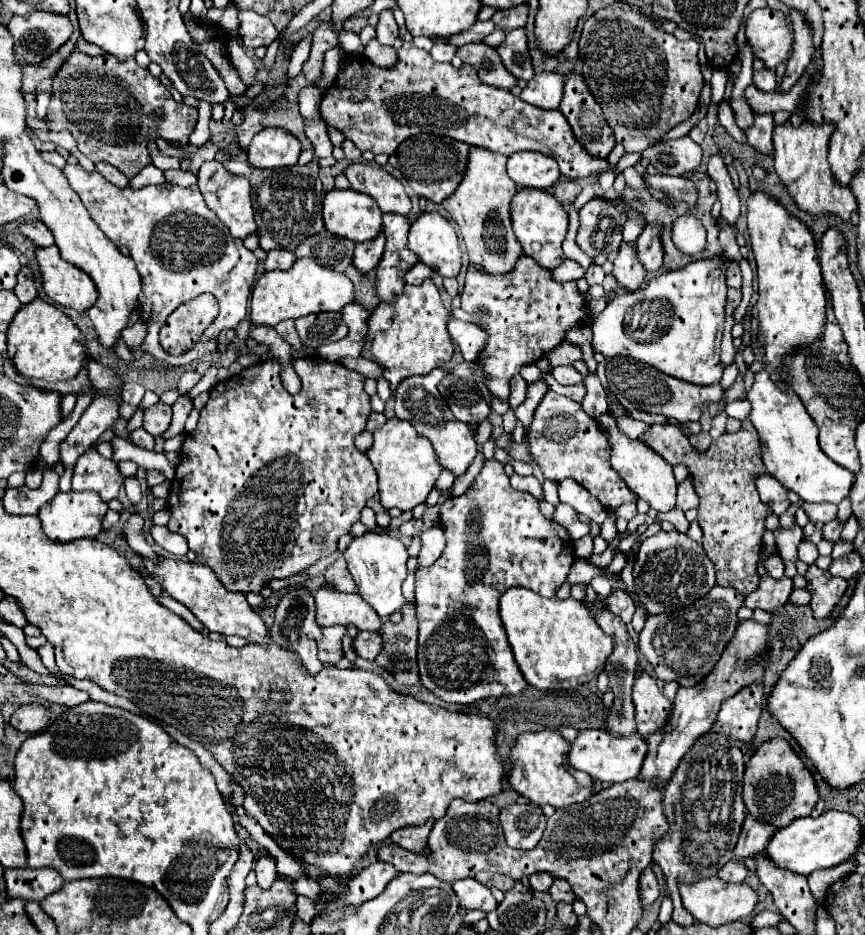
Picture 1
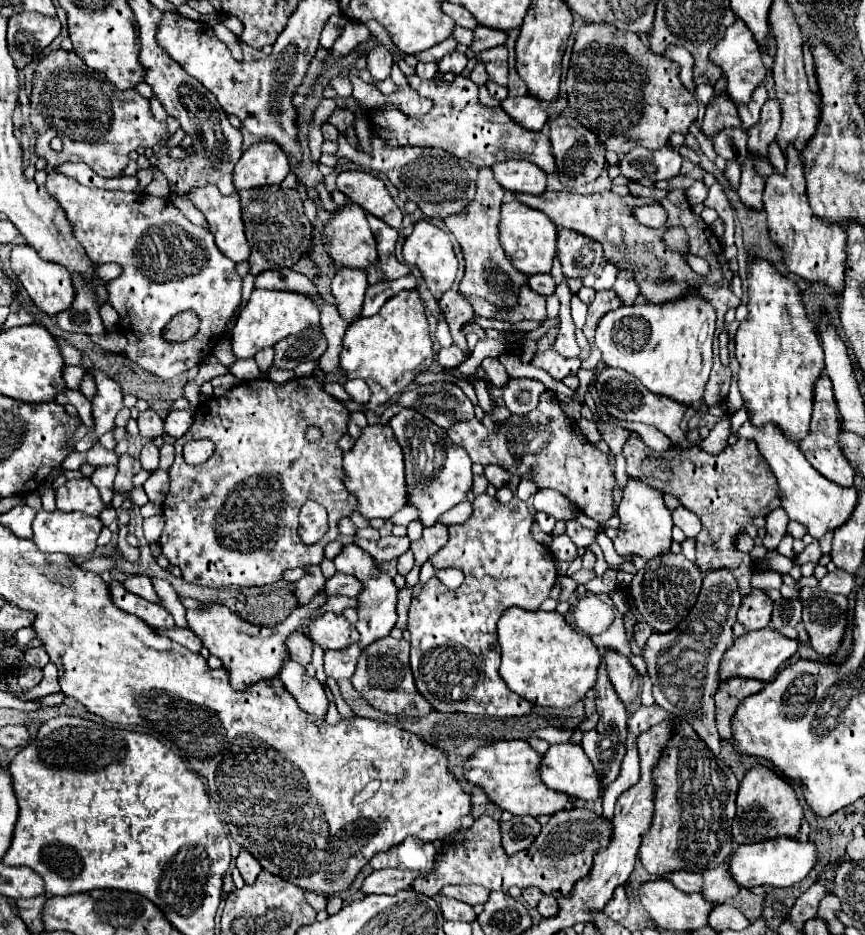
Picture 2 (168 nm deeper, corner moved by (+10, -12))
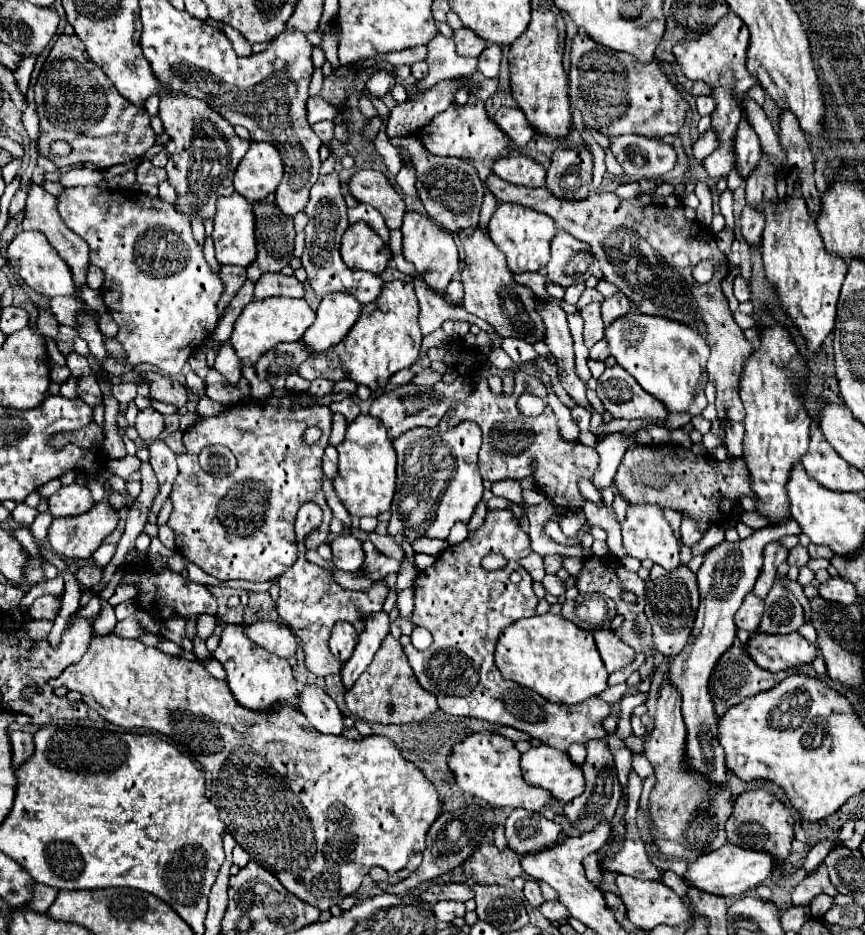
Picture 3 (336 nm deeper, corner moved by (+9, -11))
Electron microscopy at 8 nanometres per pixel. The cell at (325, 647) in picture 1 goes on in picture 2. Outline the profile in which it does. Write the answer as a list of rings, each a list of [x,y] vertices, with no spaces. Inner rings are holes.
[[[300,630],[292,632],[288,638],[286,638],[286,648],[288,648],[288,656],[290,660],[306,666],[310,664],[312,660],[312,640],[306,638]]]

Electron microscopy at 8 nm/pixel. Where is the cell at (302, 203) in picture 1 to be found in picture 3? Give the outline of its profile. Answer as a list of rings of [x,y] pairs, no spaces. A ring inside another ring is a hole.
[[[275,201],[253,203],[255,213],[255,239],[257,239],[257,257],[255,263],[247,267],[247,279],[253,283],[265,271],[281,271],[289,265],[293,257],[293,241],[295,241],[295,227],[293,217],[283,219],[279,211],[275,211]]]

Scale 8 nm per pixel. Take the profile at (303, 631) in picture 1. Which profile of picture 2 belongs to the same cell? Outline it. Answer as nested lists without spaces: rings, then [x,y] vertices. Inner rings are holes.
[[[286,660],[286,668],[282,668],[278,676],[284,684],[284,688],[296,698],[298,706],[314,716],[314,718],[324,718],[328,712],[328,698],[324,692],[324,686],[316,680],[306,676],[304,666],[294,664],[292,660]]]

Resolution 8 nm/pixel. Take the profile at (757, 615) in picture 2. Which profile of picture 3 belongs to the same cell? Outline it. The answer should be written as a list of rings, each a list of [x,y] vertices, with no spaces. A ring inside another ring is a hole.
[[[747,593],[743,605],[735,613],[735,623],[737,623],[739,629],[745,629],[745,631],[753,633],[755,627],[759,627],[761,615],[763,615],[763,599],[759,599],[753,593]]]

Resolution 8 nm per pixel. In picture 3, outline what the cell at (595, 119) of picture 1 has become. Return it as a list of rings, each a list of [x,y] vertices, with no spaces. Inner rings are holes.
[[[587,145],[557,149],[547,171],[547,189],[561,199],[585,199],[593,181],[593,153]]]

